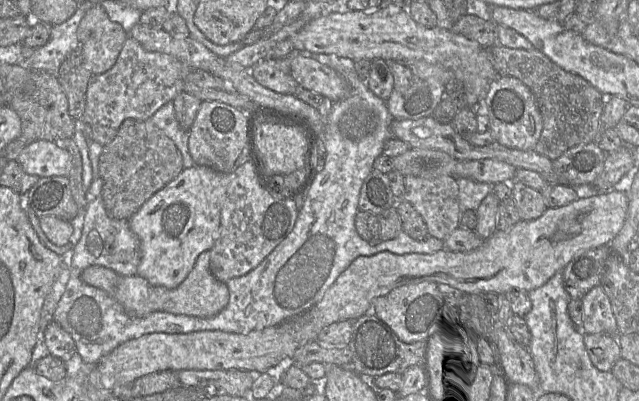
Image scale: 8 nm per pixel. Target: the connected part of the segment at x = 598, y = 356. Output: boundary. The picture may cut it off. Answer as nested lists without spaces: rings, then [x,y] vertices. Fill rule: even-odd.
[[[586,334],[584,344],[592,364],[600,372],[610,372],[615,363],[622,359],[621,347],[614,336]]]

